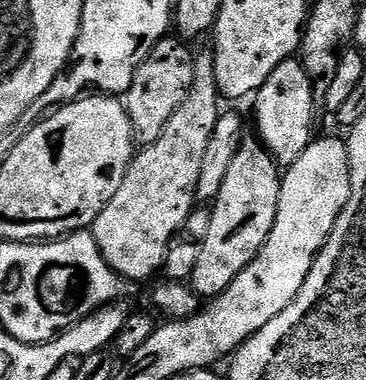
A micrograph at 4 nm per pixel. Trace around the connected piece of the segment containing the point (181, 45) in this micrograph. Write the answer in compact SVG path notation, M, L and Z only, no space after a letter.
M166 36L151 48L147 60L139 64L135 76L131 80L131 88L123 95L125 111L131 120L133 141L144 148L155 144L159 136L163 136L163 128L167 128L167 120L175 116L179 104L187 100L187 92L191 92L191 80L195 80L194 51L189 51L190 43L177 36Z

